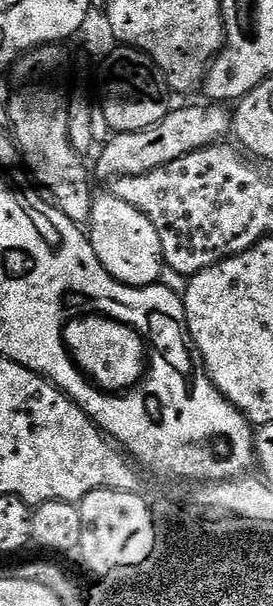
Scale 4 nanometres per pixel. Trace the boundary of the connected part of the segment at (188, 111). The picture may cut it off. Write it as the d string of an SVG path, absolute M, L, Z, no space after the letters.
M225 103L222 104L186 104L183 108L171 107L169 111L157 120L145 125L134 126L129 130L118 130L101 145L102 153L98 156L98 172L102 176L140 176L143 172L150 172L161 164L175 160L185 155L193 148L202 148L205 144L217 143L232 128L232 112Z

